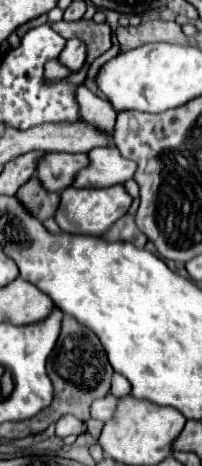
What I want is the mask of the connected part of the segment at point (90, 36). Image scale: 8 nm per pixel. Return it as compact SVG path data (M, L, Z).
M79 19L75 23L65 23L65 21L57 21L51 23L53 31L57 31L61 37L65 39L79 39L87 45L87 55L89 55L89 63L103 55L109 47L111 47L111 29L107 23L93 23L87 19Z

